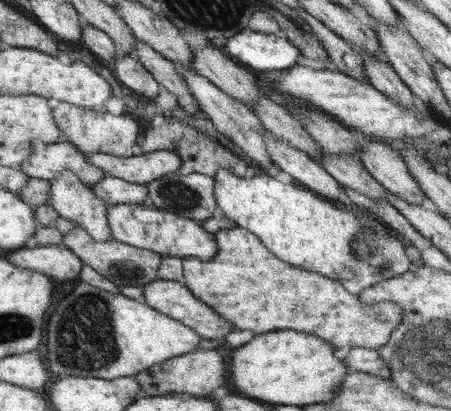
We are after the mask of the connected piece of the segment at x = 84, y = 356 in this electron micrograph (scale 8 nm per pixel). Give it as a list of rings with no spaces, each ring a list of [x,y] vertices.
[[[80,282],[49,315],[45,359],[47,367],[59,375],[71,373],[75,377],[113,380],[135,377],[152,365],[191,353],[199,348],[201,339],[189,326],[157,312],[145,302]]]

